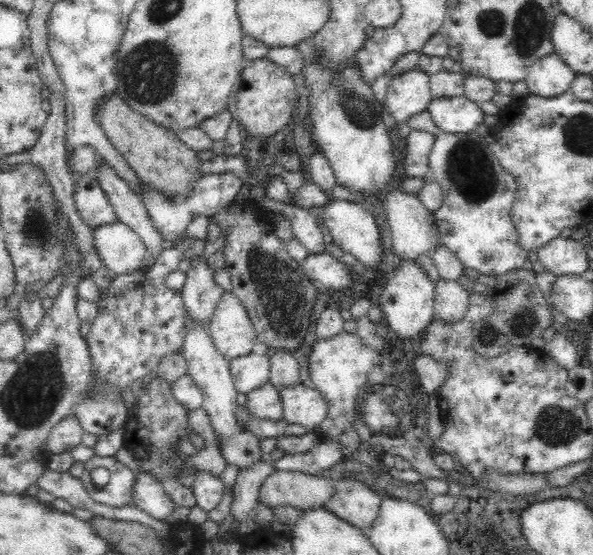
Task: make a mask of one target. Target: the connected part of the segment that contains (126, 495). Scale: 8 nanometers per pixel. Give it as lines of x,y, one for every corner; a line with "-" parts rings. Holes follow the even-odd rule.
94,456
84,463
85,469
80,479
94,502
110,508
135,506
134,497
132,497
134,486
136,486
135,472
126,468
113,456
104,456
104,458
-
99,466
104,466
110,472
109,481
105,486
96,486
90,479
90,472

